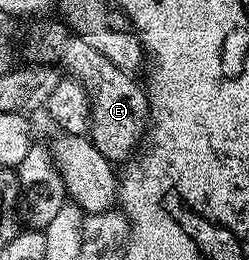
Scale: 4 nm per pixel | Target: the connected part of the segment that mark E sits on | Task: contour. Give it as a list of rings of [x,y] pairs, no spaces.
[[[62,22],[55,23],[44,24],[37,30],[36,37],[28,44],[31,59],[38,64],[53,65],[83,84],[92,107],[90,139],[107,160],[127,162],[133,159],[149,125],[147,91],[141,85],[139,88],[129,73],[118,70],[118,66],[114,66],[110,58],[102,58],[98,50],[93,50],[88,43],[82,42],[82,38],[74,35]]]

